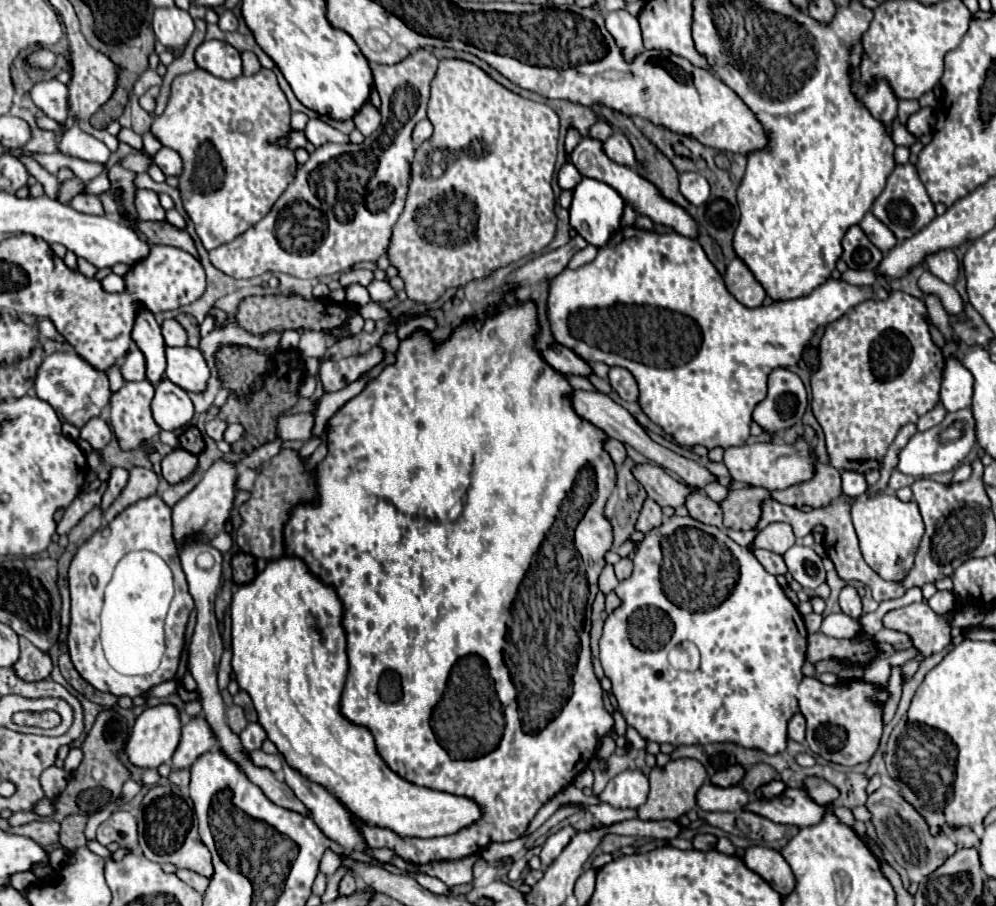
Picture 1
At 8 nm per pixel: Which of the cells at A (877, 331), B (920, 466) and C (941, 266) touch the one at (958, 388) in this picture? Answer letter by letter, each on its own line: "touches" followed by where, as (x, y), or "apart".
A: touches (941, 380)
B: touches (959, 409)
C: apart

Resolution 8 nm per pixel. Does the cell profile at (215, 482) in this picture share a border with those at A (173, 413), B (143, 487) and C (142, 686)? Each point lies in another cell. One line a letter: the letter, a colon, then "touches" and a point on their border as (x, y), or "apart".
A: apart
B: apart
C: touches (172, 528)

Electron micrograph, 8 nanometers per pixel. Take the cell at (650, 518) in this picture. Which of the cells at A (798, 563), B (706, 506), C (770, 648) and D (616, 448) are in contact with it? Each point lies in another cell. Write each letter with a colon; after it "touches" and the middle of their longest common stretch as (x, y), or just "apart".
A: apart
B: apart
C: touches (656, 526)
D: apart

